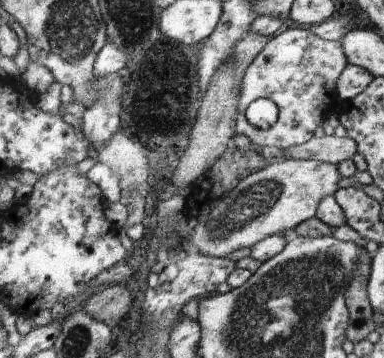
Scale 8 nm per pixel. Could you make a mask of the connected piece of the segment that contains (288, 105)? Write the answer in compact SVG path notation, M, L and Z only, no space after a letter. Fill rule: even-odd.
M284 27L248 69L240 101L238 133L249 137L251 143L283 150L309 143L315 137L315 131L340 105L338 85L349 64L342 41L325 39L312 28ZM259 98L273 100L280 107L279 121L271 129L254 126L248 118L248 109Z

